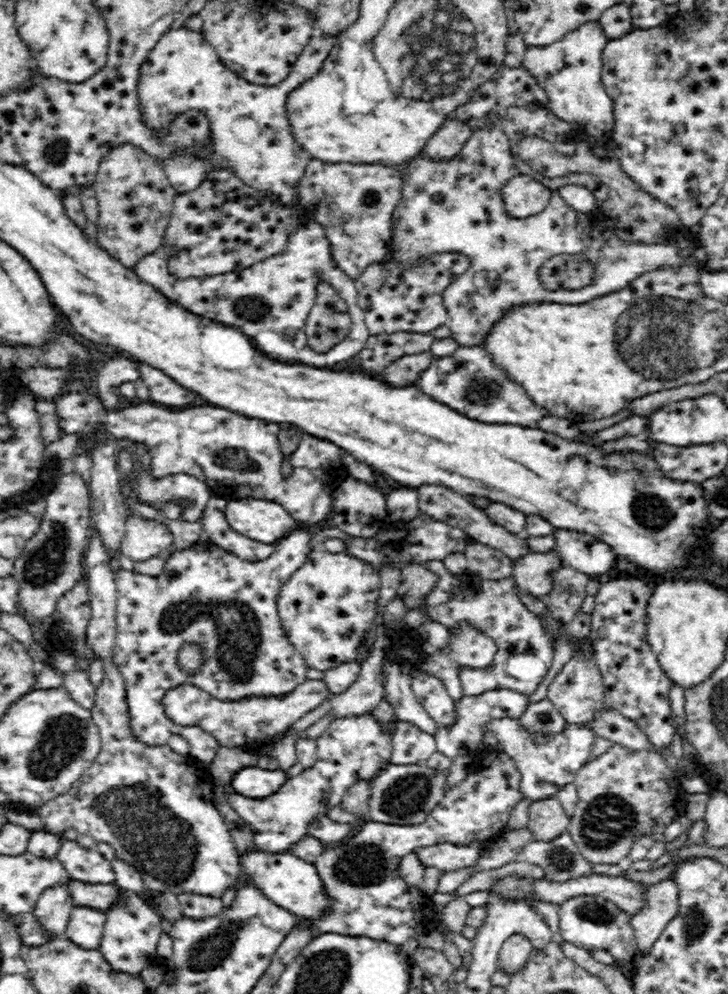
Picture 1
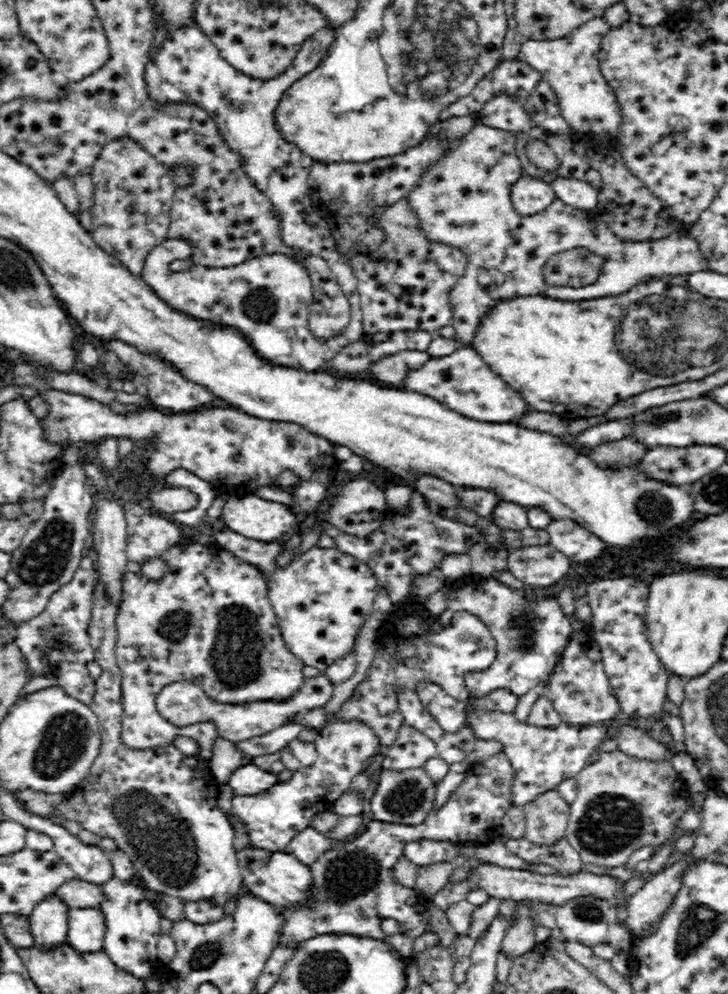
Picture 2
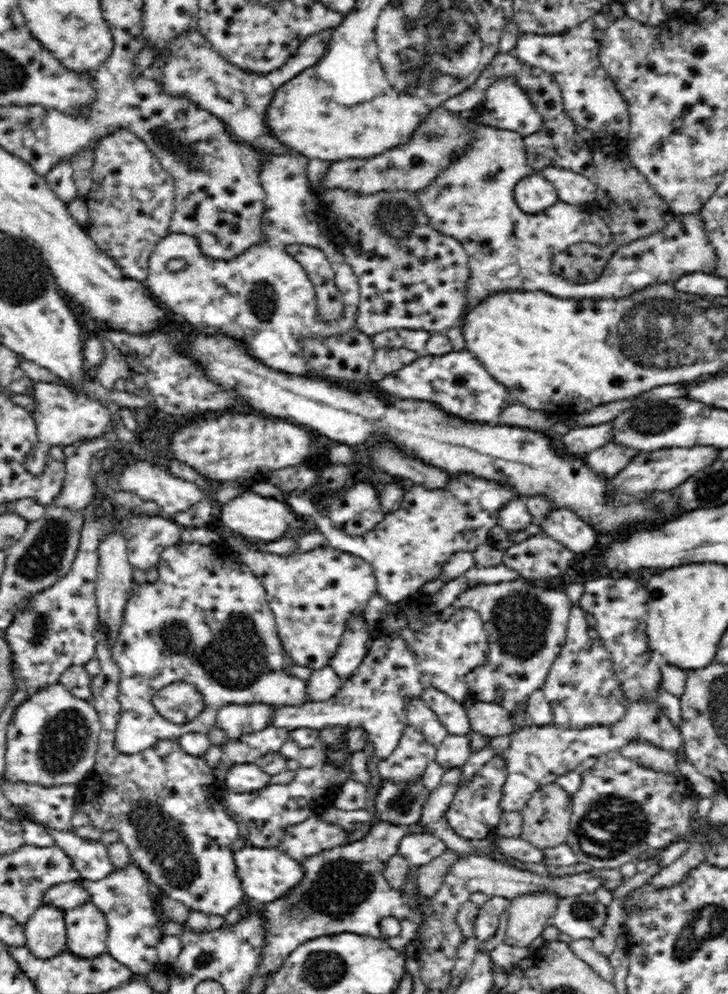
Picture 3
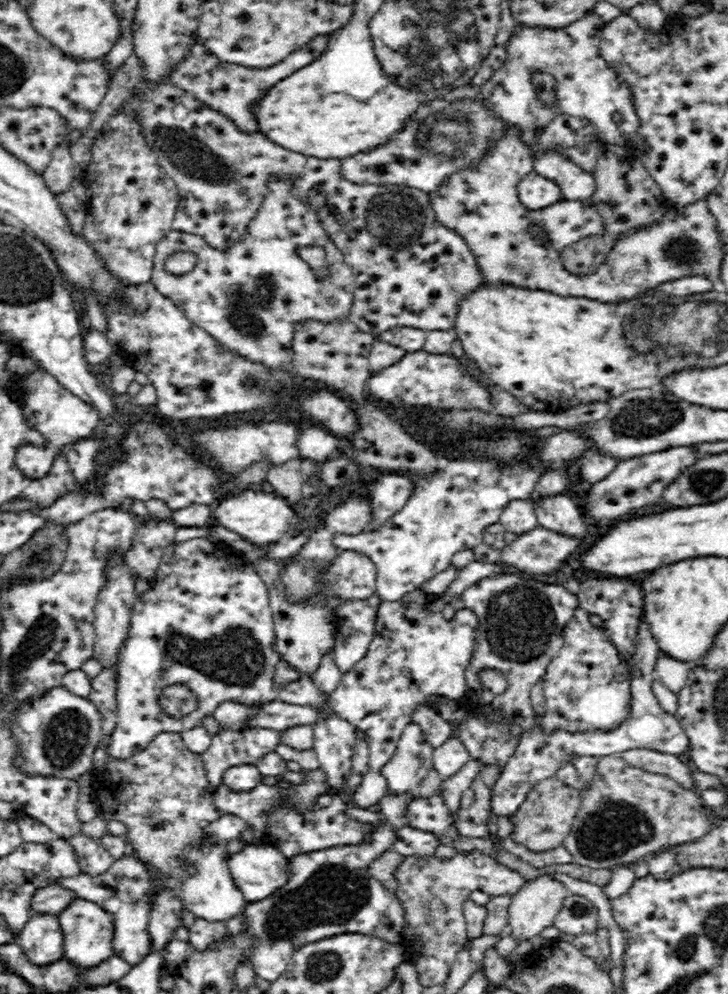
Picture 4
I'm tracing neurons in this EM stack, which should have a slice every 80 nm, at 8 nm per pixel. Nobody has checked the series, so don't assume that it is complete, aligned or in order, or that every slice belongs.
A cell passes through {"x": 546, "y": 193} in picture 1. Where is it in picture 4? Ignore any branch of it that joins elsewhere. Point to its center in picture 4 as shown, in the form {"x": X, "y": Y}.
{"x": 536, "y": 192}

